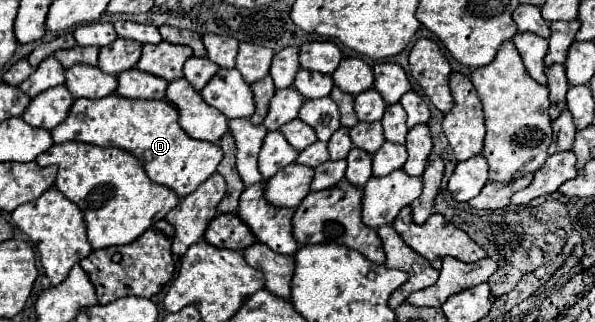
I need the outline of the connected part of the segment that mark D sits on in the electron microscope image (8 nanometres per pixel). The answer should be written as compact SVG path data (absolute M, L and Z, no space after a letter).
M111 93L103 99L75 99L73 107L63 123L51 131L53 143L63 141L81 141L91 145L113 145L129 151L139 159L147 177L163 187L175 191L181 199L195 191L207 177L217 171L217 165L223 159L219 145L209 141L191 139L177 121L177 109L163 101L141 101L127 99L117 93Z

